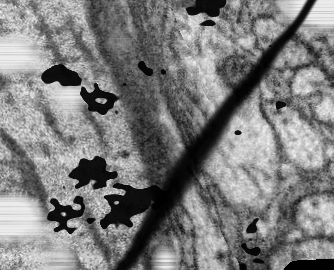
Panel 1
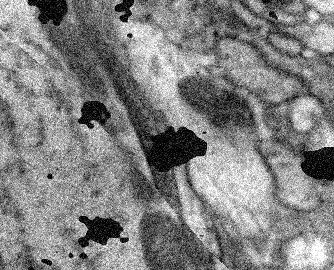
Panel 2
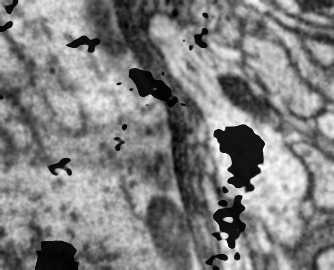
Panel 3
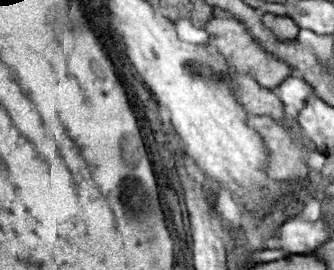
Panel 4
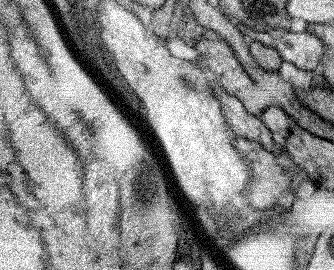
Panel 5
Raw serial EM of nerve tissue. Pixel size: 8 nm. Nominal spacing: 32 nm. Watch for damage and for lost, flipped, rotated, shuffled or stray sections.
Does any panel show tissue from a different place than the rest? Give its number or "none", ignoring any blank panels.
none

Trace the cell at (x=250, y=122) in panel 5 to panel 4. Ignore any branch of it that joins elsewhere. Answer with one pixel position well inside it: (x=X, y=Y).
(x=249, y=94)

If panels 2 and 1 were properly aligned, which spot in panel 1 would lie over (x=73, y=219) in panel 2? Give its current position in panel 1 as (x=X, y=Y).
(x=92, y=205)

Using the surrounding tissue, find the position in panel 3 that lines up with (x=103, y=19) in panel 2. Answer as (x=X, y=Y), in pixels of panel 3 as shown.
(x=143, y=20)

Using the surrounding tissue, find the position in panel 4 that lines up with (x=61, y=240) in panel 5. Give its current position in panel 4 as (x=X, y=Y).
(x=64, y=249)

